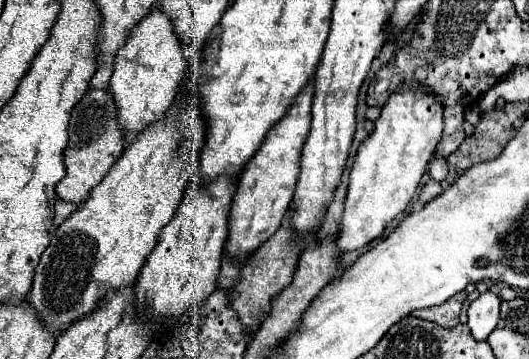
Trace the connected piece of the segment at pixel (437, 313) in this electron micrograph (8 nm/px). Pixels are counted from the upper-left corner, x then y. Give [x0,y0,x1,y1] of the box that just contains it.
[413,291,467,327]

